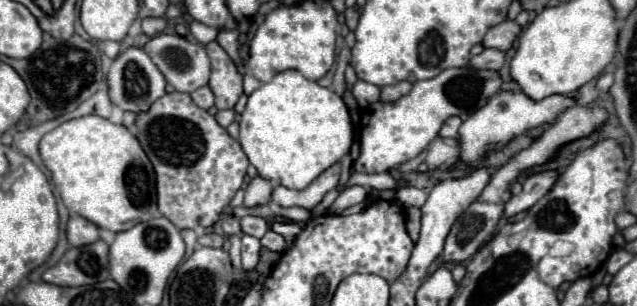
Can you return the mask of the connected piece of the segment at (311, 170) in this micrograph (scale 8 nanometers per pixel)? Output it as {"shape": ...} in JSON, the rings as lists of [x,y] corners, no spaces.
{"shape":[[[283,70],[267,84],[261,84],[253,94],[249,94],[247,106],[241,114],[241,134],[239,144],[243,148],[250,164],[259,172],[259,176],[271,180],[277,186],[285,188],[305,188],[333,164],[337,164],[353,144],[353,126],[349,118],[349,108],[343,98],[337,96],[331,88],[323,88],[313,80],[307,80],[297,70]]]}

